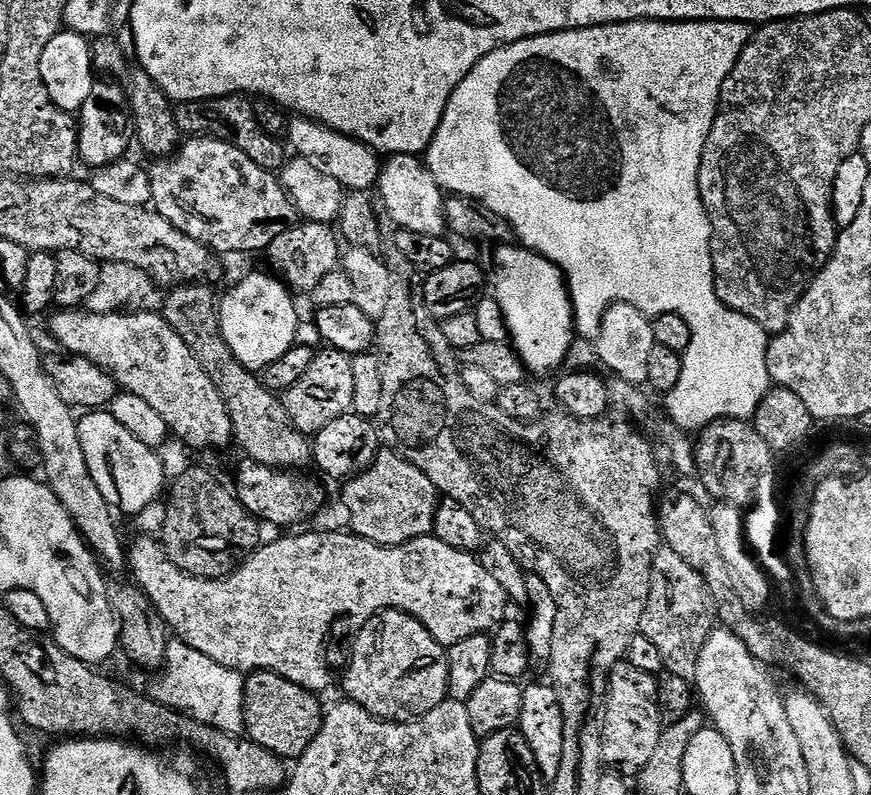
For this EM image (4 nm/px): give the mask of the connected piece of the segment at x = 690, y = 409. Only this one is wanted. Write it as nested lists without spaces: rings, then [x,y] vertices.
[[[631,20],[625,24],[599,24],[593,28],[575,28],[569,32],[551,32],[545,36],[535,36],[534,38],[526,38],[513,44],[507,44],[504,48],[499,48],[490,54],[486,54],[486,58],[482,58],[482,62],[478,62],[478,66],[474,66],[474,70],[470,74],[466,74],[466,78],[462,78],[462,82],[454,90],[454,94],[446,106],[442,122],[438,126],[438,130],[432,139],[432,144],[426,153],[428,169],[431,170],[432,177],[439,182],[445,193],[469,196],[472,200],[479,202],[479,204],[484,204],[490,210],[494,210],[494,214],[502,214],[502,218],[506,218],[506,222],[510,222],[515,239],[523,247],[532,249],[538,255],[546,257],[547,260],[559,266],[561,272],[564,273],[564,281],[568,283],[568,296],[572,299],[572,313],[576,319],[576,335],[581,341],[584,339],[592,342],[599,337],[602,318],[611,304],[629,304],[649,318],[655,318],[662,314],[678,314],[679,316],[688,317],[688,325],[692,331],[692,341],[682,354],[684,357],[682,378],[678,378],[678,386],[674,386],[674,390],[670,390],[663,397],[664,404],[668,407],[668,412],[666,411],[667,419],[671,420],[681,430],[689,430],[688,428],[701,430],[718,419],[751,421],[752,417],[756,415],[756,407],[760,405],[762,398],[767,394],[770,387],[768,379],[769,333],[764,331],[764,327],[761,324],[754,322],[754,318],[746,318],[742,314],[730,310],[718,298],[716,293],[716,275],[712,273],[712,223],[708,220],[708,211],[705,210],[704,203],[700,197],[700,183],[698,182],[702,154],[712,129],[712,123],[716,117],[716,107],[720,105],[720,91],[730,74],[730,70],[734,70],[742,50],[747,46],[748,41],[752,39],[752,34],[753,29],[749,25],[737,20]]]

